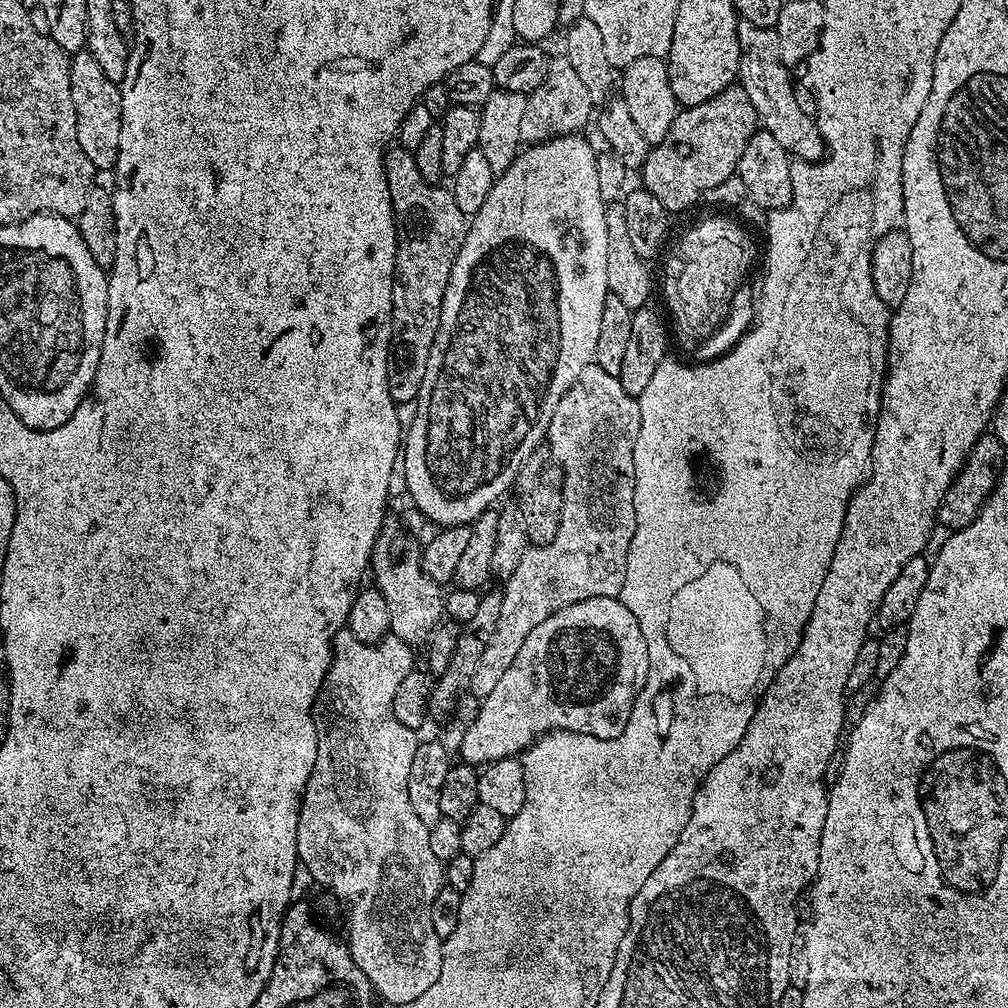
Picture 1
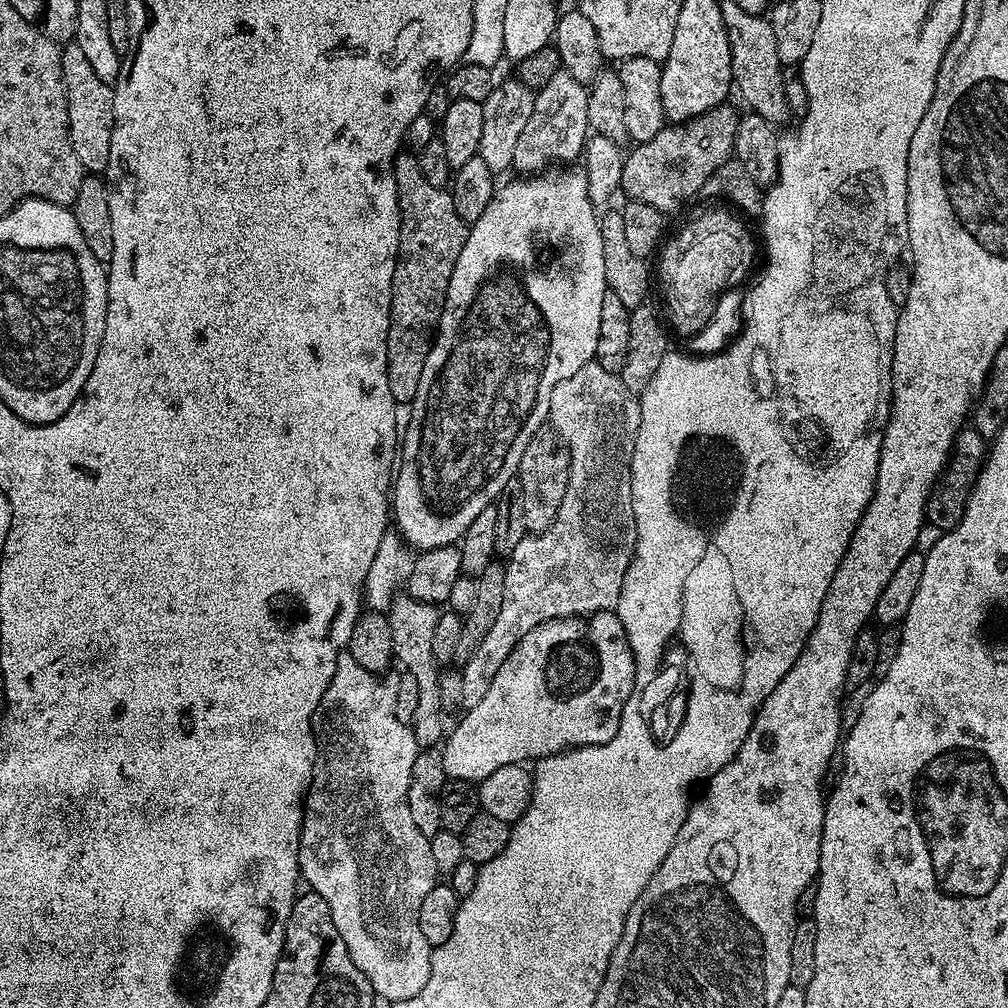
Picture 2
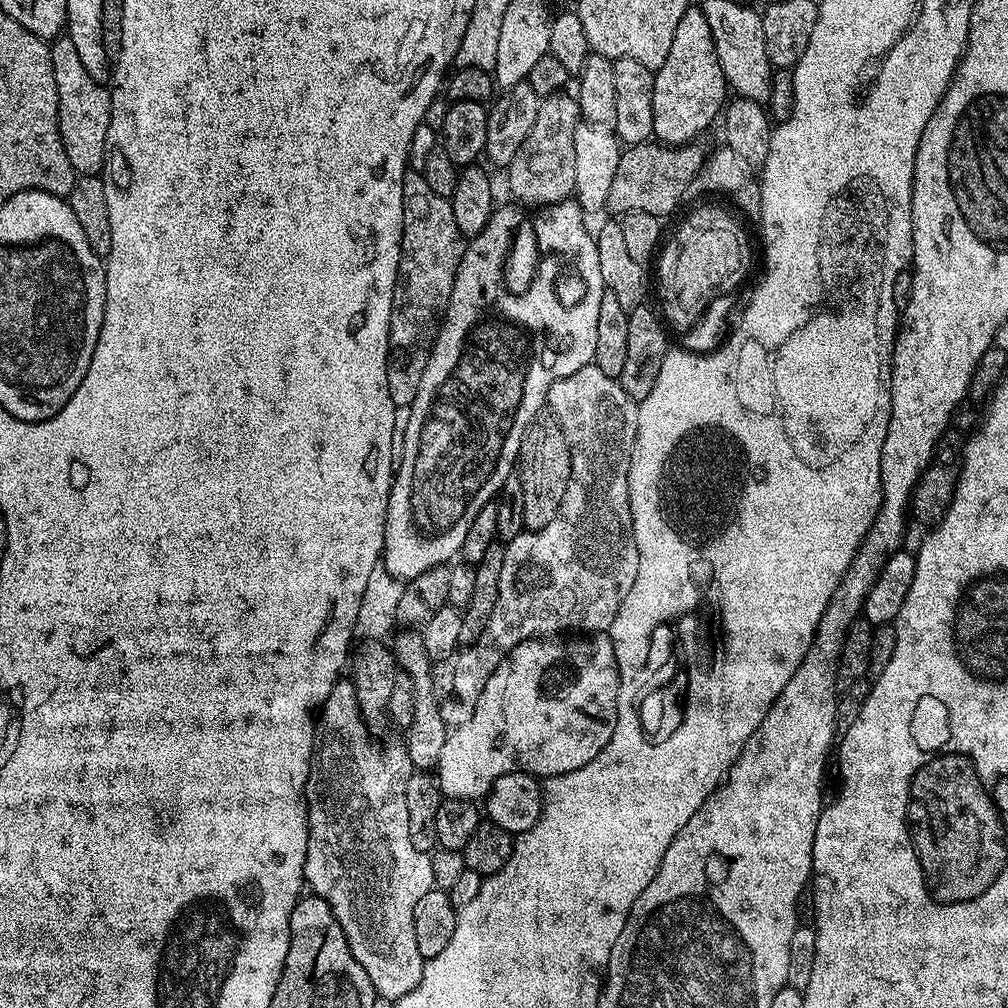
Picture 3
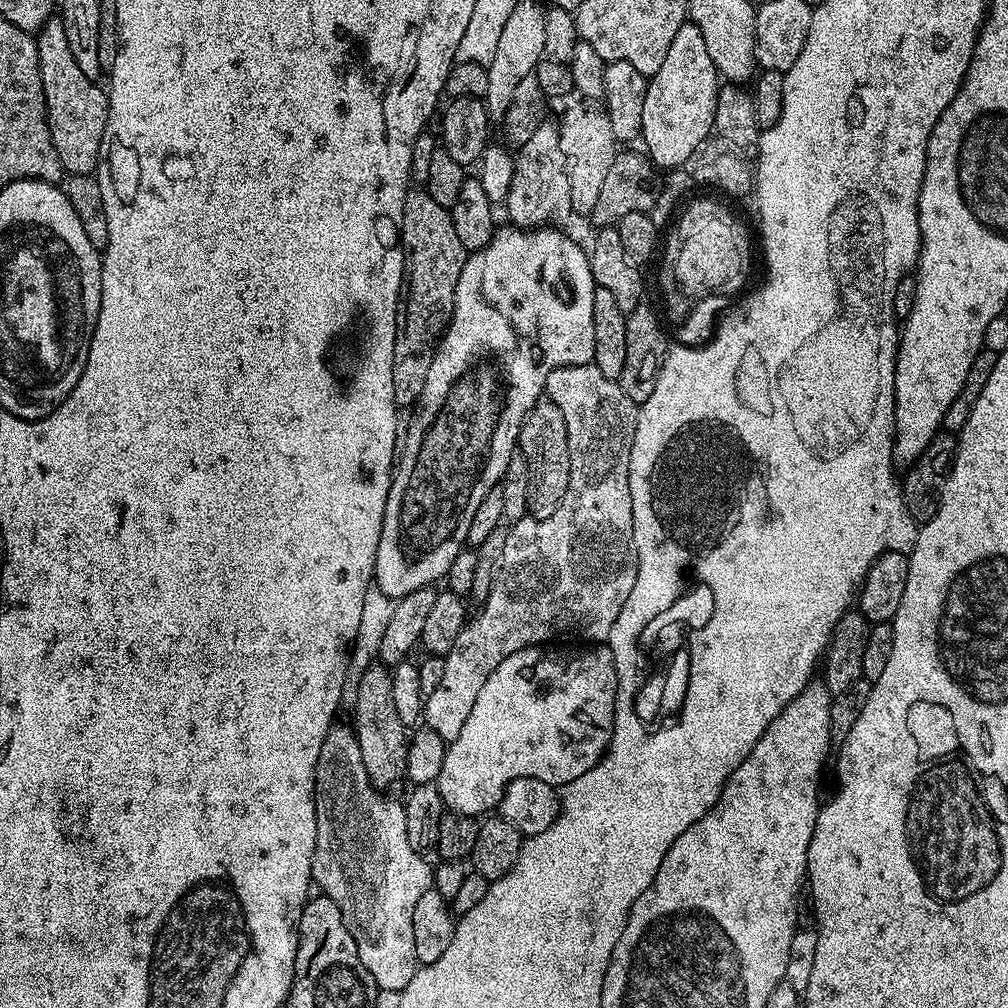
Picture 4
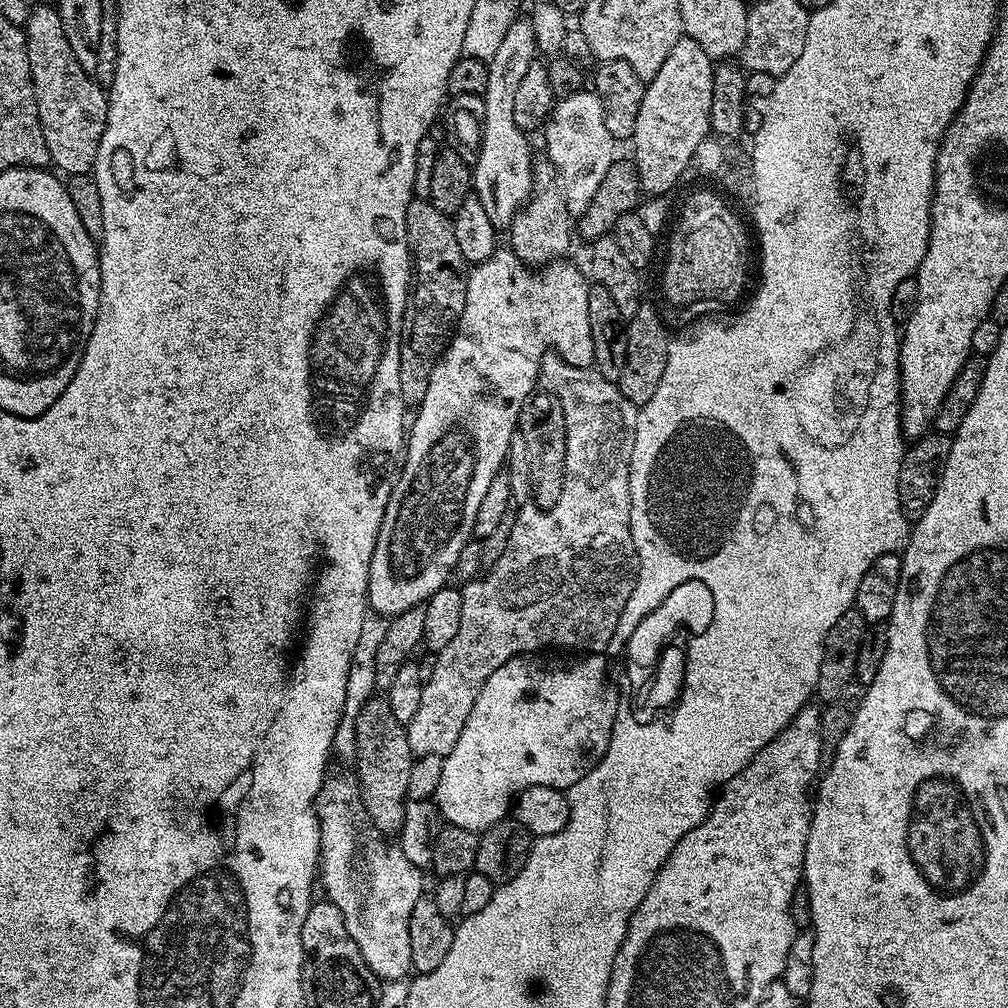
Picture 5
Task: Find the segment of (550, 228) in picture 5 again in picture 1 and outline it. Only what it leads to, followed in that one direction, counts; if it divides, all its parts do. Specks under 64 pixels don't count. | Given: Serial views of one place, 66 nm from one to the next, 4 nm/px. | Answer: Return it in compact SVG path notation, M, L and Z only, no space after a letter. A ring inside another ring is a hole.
M567 58L553 59L548 65L548 73L538 86L538 90L527 93L526 114L522 117L521 141L525 145L543 144L556 136L567 136L581 131L580 127L594 116L594 102L590 90L578 78L574 66Z

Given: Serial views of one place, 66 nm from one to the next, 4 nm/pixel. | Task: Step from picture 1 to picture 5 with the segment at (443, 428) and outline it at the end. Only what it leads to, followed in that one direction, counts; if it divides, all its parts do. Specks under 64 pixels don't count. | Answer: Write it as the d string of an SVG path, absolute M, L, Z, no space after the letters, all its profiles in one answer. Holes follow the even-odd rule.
M498 250L486 262L475 265L469 271L468 285L466 286L466 304L462 306L460 320L449 339L444 354L434 366L434 374L430 374L430 386L426 386L426 398L415 409L416 417L411 417L410 427L406 432L406 451L402 456L402 463L395 477L392 493L386 502L386 510L382 518L382 526L378 530L378 538L374 546L374 554L370 558L370 574L368 575L368 607L375 615L383 618L400 616L404 611L412 607L423 605L435 592L449 583L448 575L453 575L458 554L462 554L462 546L473 539L472 527L474 526L474 514L478 514L478 506L482 503L482 497L490 486L493 478L505 467L508 459L508 447L512 437L517 435L520 423L520 411L528 401L538 384L540 374L540 360L551 350L555 355L564 357L568 364L579 368L591 368L594 364L594 342L590 338L590 314L586 314L586 294L589 281L585 273L575 268L568 262L548 262L539 270L529 270L516 257L511 250Z

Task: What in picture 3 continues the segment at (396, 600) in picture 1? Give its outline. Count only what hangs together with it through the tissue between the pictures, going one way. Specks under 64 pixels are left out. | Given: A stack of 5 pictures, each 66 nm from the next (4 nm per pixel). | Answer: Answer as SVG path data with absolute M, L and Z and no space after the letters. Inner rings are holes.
M404 630L400 633L402 634L392 644L397 667L410 674L411 681L414 682L414 715L410 726L405 729L404 745L415 769L430 770L440 760L442 747L445 745L450 730L440 714L440 697L438 698L432 674L434 662L426 654L423 635L416 630Z

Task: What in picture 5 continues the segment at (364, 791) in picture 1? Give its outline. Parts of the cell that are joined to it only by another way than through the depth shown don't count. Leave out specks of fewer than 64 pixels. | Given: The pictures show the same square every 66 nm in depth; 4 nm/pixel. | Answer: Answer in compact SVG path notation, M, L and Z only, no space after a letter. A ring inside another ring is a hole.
M329 775L316 796L314 805L316 816L320 819L320 863L318 872L321 883L324 882L323 895L331 900L344 915L344 925L354 938L358 950L362 950L362 958L370 966L376 979L403 980L407 972L413 971L410 958L410 914L414 911L414 902L418 902L425 895L424 880L421 869L414 867L402 854L398 846L387 844L387 839L381 838L370 827L370 821L364 810L364 803L360 800L360 790L355 775Z

